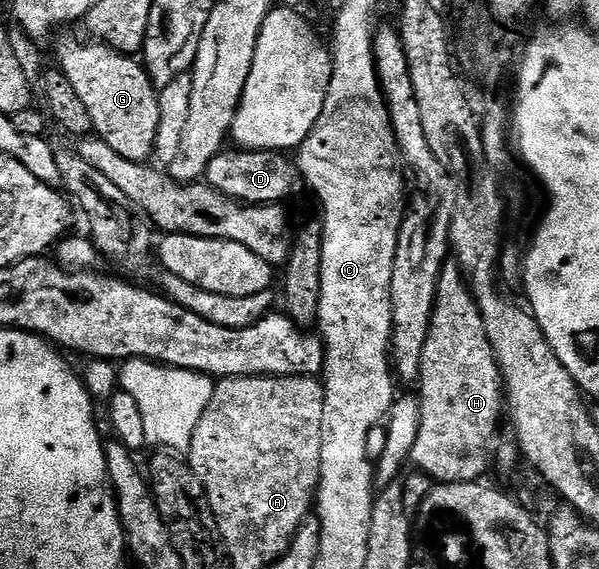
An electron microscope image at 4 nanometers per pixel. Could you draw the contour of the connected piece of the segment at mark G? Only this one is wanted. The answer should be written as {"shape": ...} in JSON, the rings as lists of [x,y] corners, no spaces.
{"shape":[[[74,36],[64,37],[58,44],[57,67],[66,75],[68,82],[72,82],[80,102],[84,102],[84,110],[88,110],[88,118],[92,118],[92,129],[97,139],[108,142],[108,146],[112,146],[112,150],[116,150],[116,154],[124,158],[139,162],[149,161],[149,156],[153,154],[154,148],[156,152],[156,145],[160,140],[158,128],[160,132],[163,127],[158,92],[150,80],[150,75],[133,55],[121,54],[100,42],[86,40],[77,40]]]}

